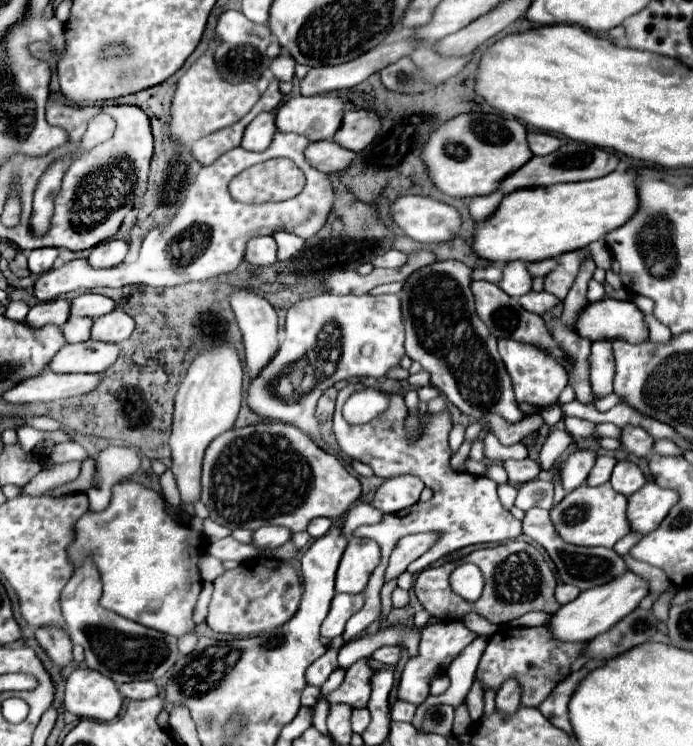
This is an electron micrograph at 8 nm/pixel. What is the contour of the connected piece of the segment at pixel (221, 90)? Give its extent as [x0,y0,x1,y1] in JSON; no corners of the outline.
[170,49,260,143]

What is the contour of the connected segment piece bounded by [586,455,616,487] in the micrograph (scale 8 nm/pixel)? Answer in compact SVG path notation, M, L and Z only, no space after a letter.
M608 455L598 457L598 459L596 459L596 465L594 465L594 469L590 471L586 483L592 485L592 487L606 483L606 481L610 479L610 475L612 475L614 465L616 465L616 459L614 459L614 457L608 457Z

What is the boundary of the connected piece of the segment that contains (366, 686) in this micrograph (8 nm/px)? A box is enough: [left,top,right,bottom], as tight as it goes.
[326,659,374,707]

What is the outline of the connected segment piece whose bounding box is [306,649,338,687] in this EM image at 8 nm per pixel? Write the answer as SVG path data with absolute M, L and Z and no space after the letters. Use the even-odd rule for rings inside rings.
M328 649L326 655L322 655L316 663L312 663L306 671L306 679L312 681L310 685L316 685L316 687L322 687L326 683L326 679L330 677L330 673L338 667L338 649Z

